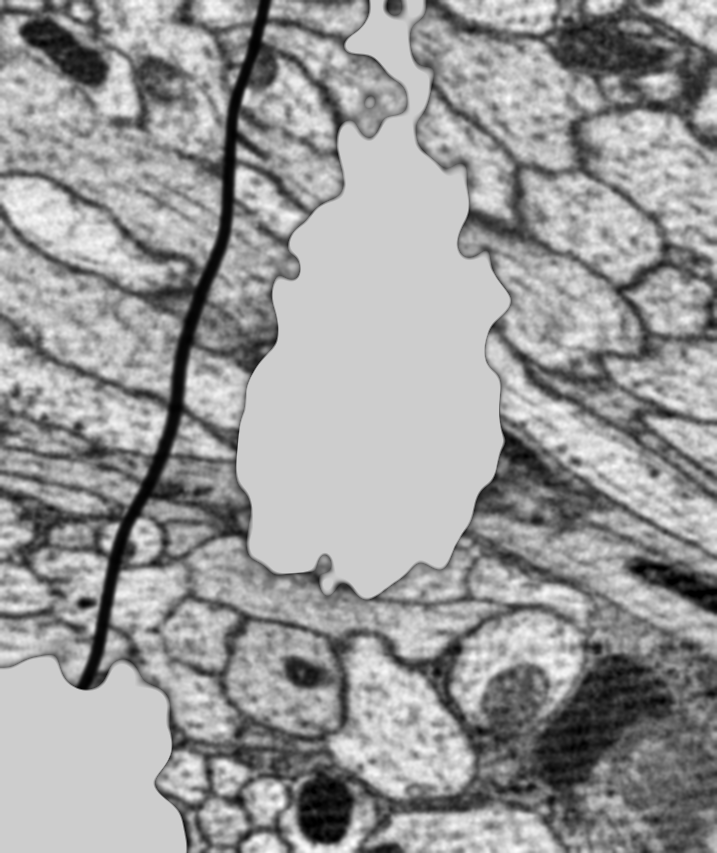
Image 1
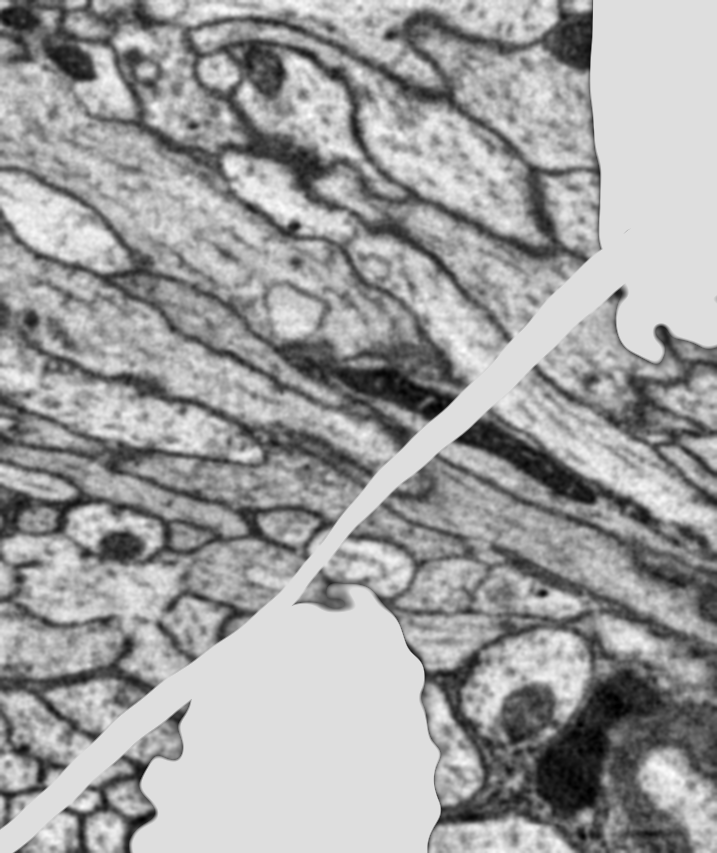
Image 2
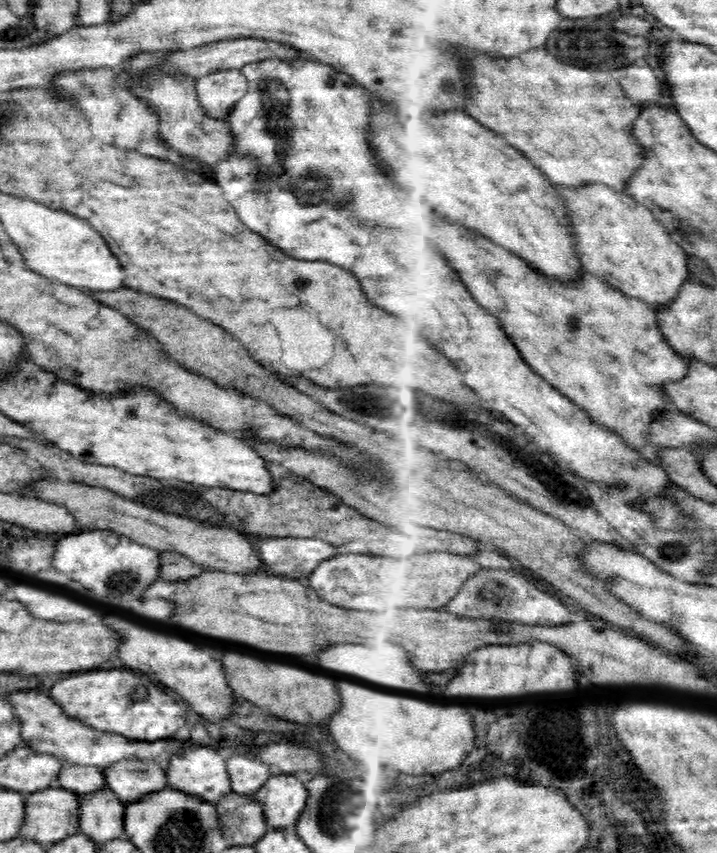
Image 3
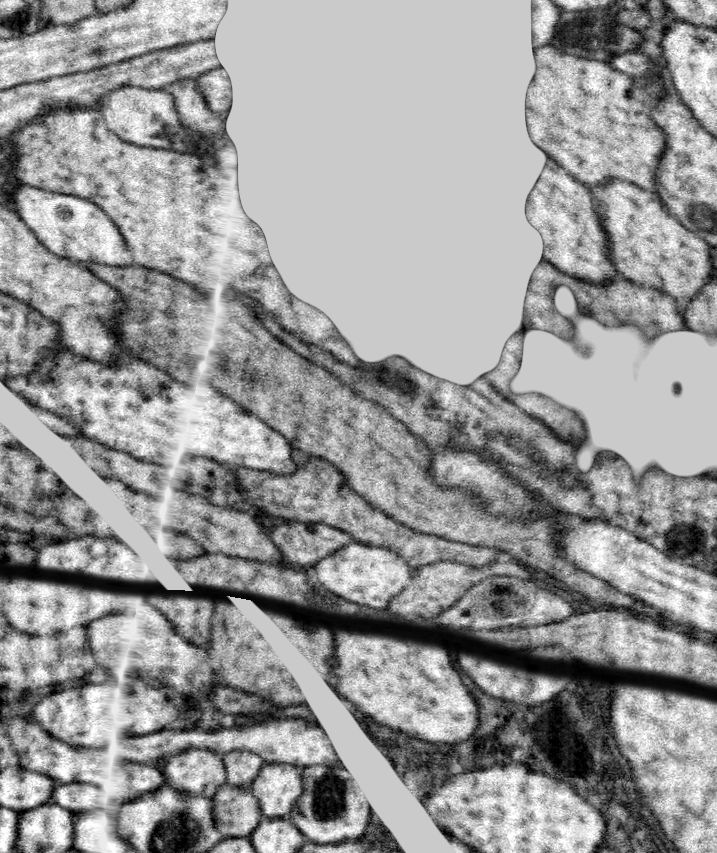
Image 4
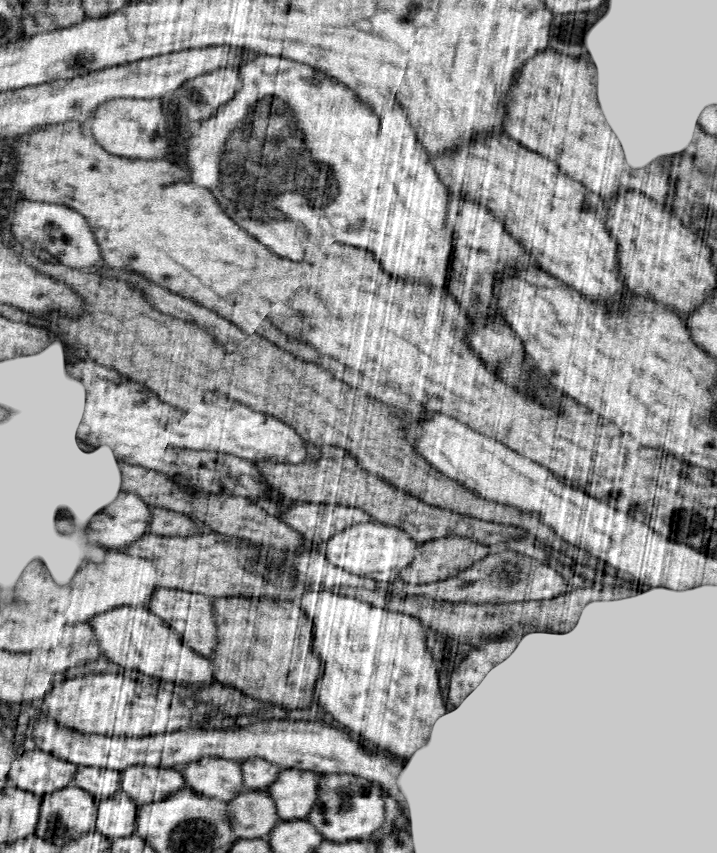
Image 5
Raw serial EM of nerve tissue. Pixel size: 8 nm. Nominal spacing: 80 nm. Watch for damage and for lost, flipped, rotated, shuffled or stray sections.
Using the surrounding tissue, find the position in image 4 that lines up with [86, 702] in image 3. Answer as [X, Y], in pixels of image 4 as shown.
[75, 718]

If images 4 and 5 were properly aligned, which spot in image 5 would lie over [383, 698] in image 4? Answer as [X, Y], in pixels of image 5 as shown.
[376, 727]

